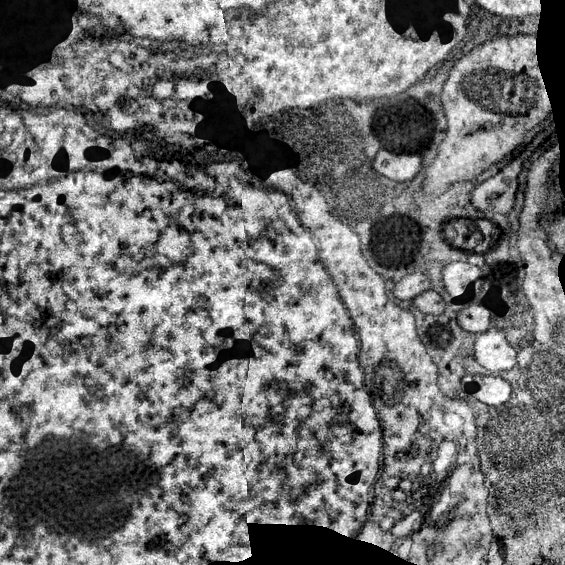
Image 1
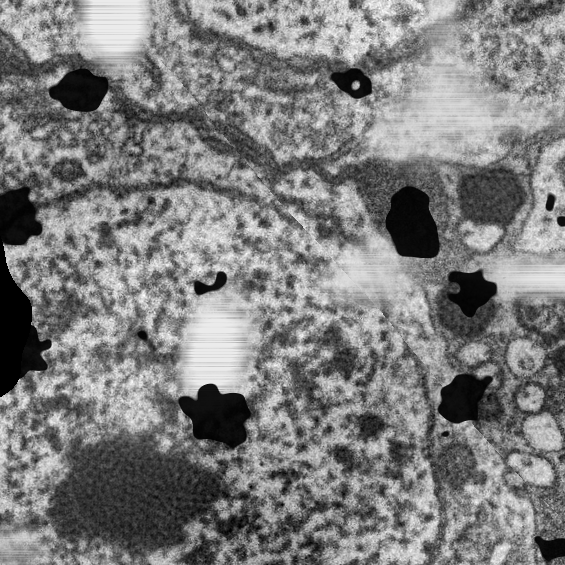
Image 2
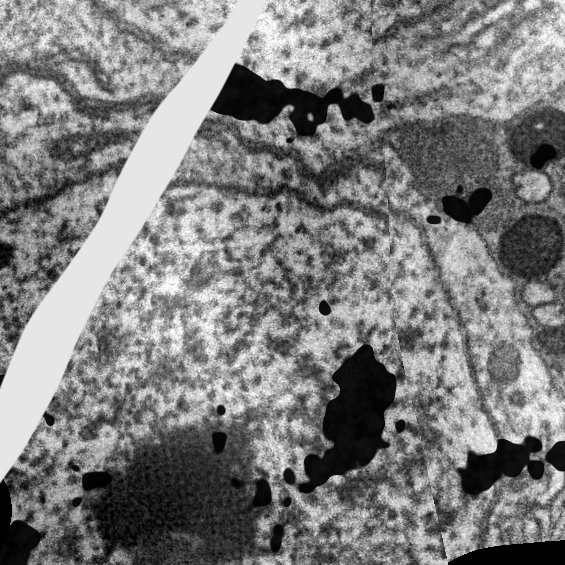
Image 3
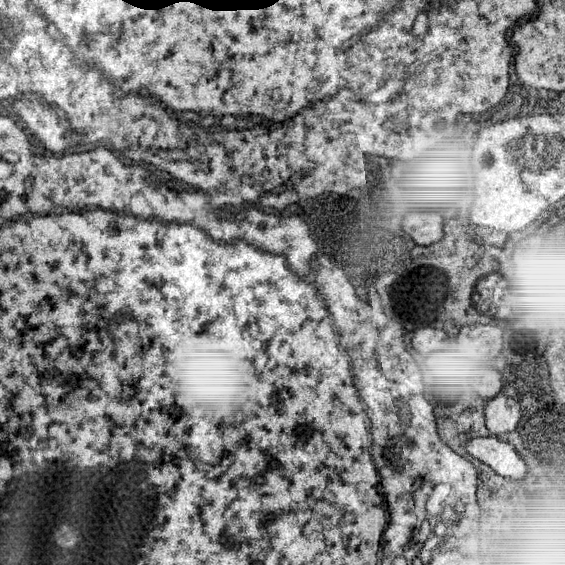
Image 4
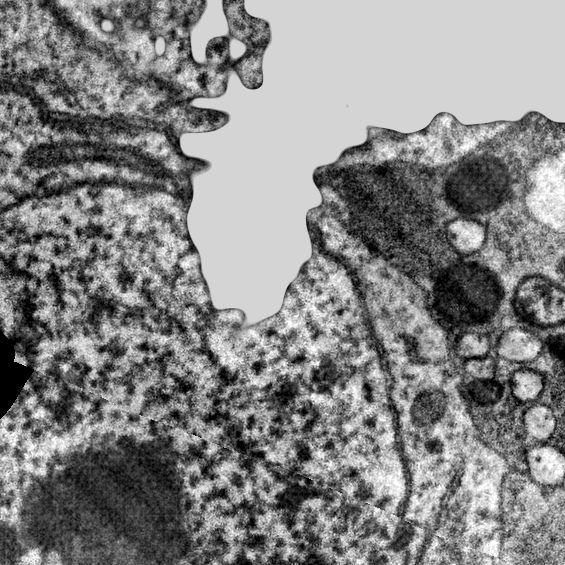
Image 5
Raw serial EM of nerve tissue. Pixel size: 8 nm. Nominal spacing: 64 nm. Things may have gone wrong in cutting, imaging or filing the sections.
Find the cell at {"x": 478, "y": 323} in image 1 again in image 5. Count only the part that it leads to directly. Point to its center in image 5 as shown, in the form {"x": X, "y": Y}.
{"x": 527, "y": 385}

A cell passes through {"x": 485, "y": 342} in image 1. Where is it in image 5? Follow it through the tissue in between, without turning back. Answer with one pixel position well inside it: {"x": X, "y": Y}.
{"x": 539, "y": 422}

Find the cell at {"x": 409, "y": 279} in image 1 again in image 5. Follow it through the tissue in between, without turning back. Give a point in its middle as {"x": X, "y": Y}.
{"x": 472, "y": 345}

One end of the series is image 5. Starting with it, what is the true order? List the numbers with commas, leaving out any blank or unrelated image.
5, 3, 4, 2, 1

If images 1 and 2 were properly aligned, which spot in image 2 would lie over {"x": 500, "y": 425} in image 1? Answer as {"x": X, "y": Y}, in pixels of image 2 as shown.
{"x": 558, "y": 531}

